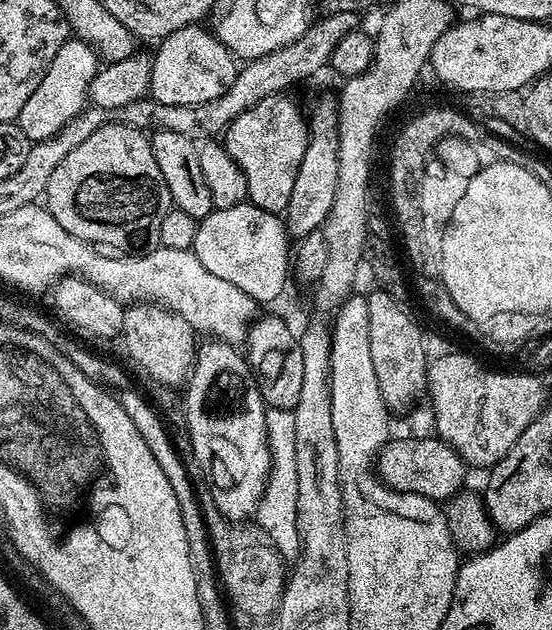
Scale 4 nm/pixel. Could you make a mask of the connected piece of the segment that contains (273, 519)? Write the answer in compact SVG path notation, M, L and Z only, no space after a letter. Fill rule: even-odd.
M268 408L264 413L266 430L268 431L268 445L272 455L272 469L268 475L268 485L256 507L255 523L260 525L266 534L270 534L270 542L285 558L299 557L302 547L300 525L296 518L296 499L298 498L298 474L294 462L294 411Z

